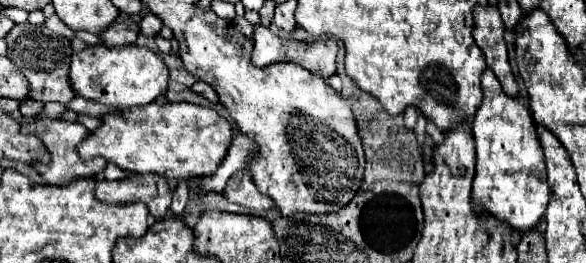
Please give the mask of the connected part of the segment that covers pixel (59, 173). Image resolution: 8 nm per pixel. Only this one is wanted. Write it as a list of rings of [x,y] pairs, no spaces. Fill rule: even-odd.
[[[43,118],[37,120],[35,124],[31,124],[31,134],[35,134],[37,138],[41,138],[45,142],[45,148],[51,154],[51,160],[47,164],[35,162],[33,168],[39,172],[39,176],[49,182],[49,184],[65,184],[77,176],[89,176],[89,174],[97,174],[105,168],[105,160],[103,158],[95,158],[95,160],[81,160],[77,154],[77,146],[81,144],[81,140],[89,134],[89,130],[85,126],[81,126],[79,122],[65,122],[65,120],[51,120],[51,118]]]

